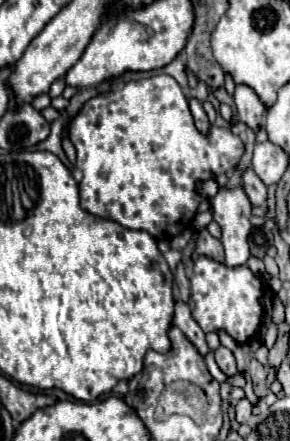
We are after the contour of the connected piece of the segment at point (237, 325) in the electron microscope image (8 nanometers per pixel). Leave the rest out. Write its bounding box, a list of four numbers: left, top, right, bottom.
[190,256,266,346]

